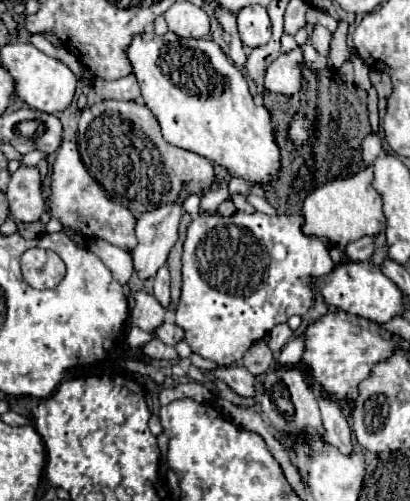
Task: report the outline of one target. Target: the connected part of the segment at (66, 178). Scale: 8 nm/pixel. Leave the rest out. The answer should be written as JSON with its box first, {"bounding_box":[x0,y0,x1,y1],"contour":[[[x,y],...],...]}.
{"bounding_box":[49,140,137,250],"contour":[[[63,140],[61,148],[57,150],[49,200],[51,200],[51,206],[49,206],[51,216],[61,220],[65,228],[73,228],[77,234],[83,234],[83,236],[103,238],[125,250],[133,250],[137,246],[135,216],[125,206],[107,198],[105,190],[91,178],[91,174],[83,166],[81,156],[77,152],[77,144],[73,140]]]}

